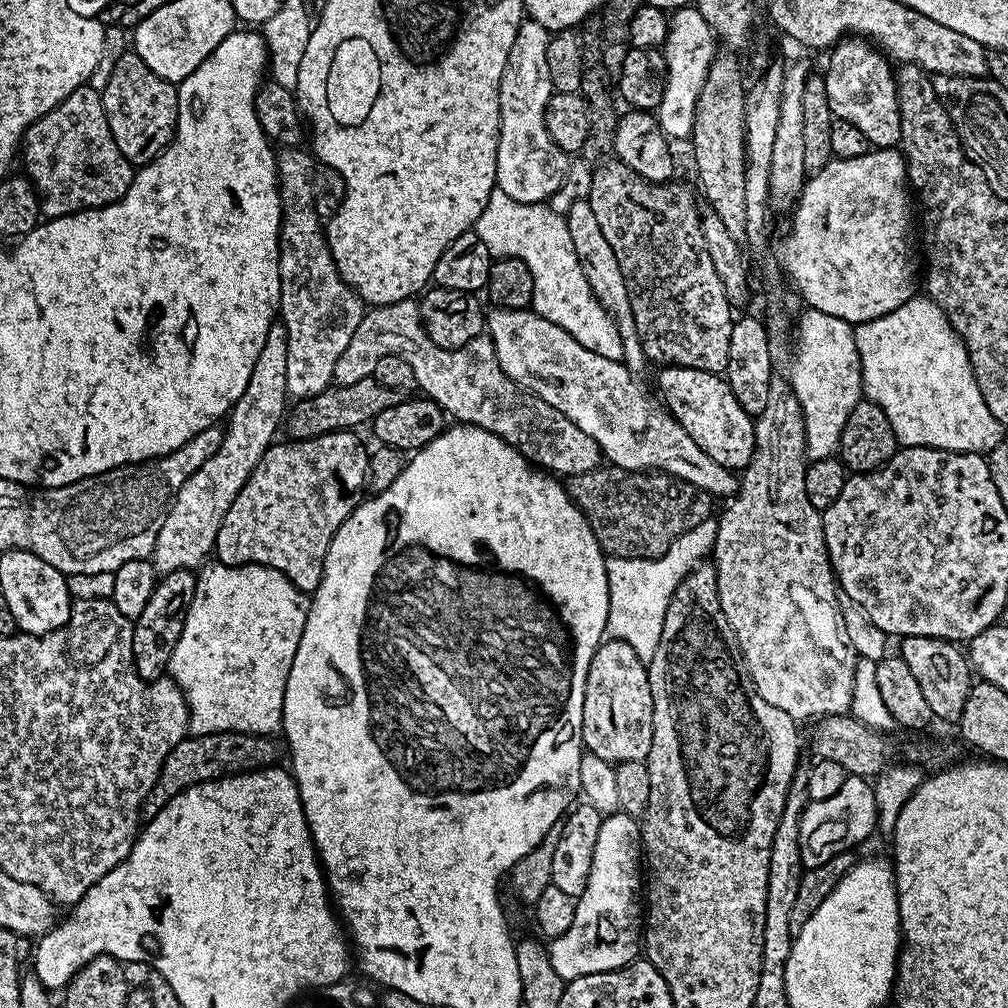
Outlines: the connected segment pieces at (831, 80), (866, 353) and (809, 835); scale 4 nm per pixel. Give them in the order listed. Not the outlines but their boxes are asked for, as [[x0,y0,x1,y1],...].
[[822,38,900,149],[854,294,1005,454],[800,775,877,869]]

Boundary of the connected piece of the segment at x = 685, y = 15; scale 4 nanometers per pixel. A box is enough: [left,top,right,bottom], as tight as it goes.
[654,6,718,141]

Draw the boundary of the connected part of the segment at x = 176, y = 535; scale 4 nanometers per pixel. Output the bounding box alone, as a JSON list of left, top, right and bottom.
[150,322,289,576]

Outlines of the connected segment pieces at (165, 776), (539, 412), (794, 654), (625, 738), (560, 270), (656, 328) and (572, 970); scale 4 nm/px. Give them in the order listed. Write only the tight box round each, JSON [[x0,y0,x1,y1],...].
[[142,732,282,821],[334,298,602,478],[714,375,858,722],[582,639,654,766],[474,190,623,360],[587,158,734,374],[547,874,642,982]]

